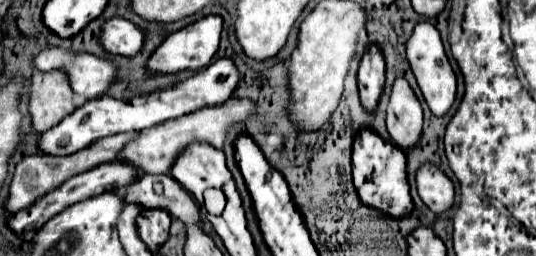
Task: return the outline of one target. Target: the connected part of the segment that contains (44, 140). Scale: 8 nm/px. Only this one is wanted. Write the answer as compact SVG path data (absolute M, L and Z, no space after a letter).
M219 59L199 71L197 75L175 83L173 87L167 87L157 93L141 95L141 97L131 97L131 99L113 99L113 97L99 97L87 101L83 107L75 109L69 117L65 117L59 125L49 129L49 133L43 133L37 137L37 147L45 155L71 155L79 149L85 149L93 141L101 137L109 137L115 133L133 133L133 131L143 131L147 127L159 125L167 119L175 119L187 113L193 113L197 109L209 107L209 105L221 105L227 101L233 93L233 89L239 83L239 71L235 69L231 59Z

